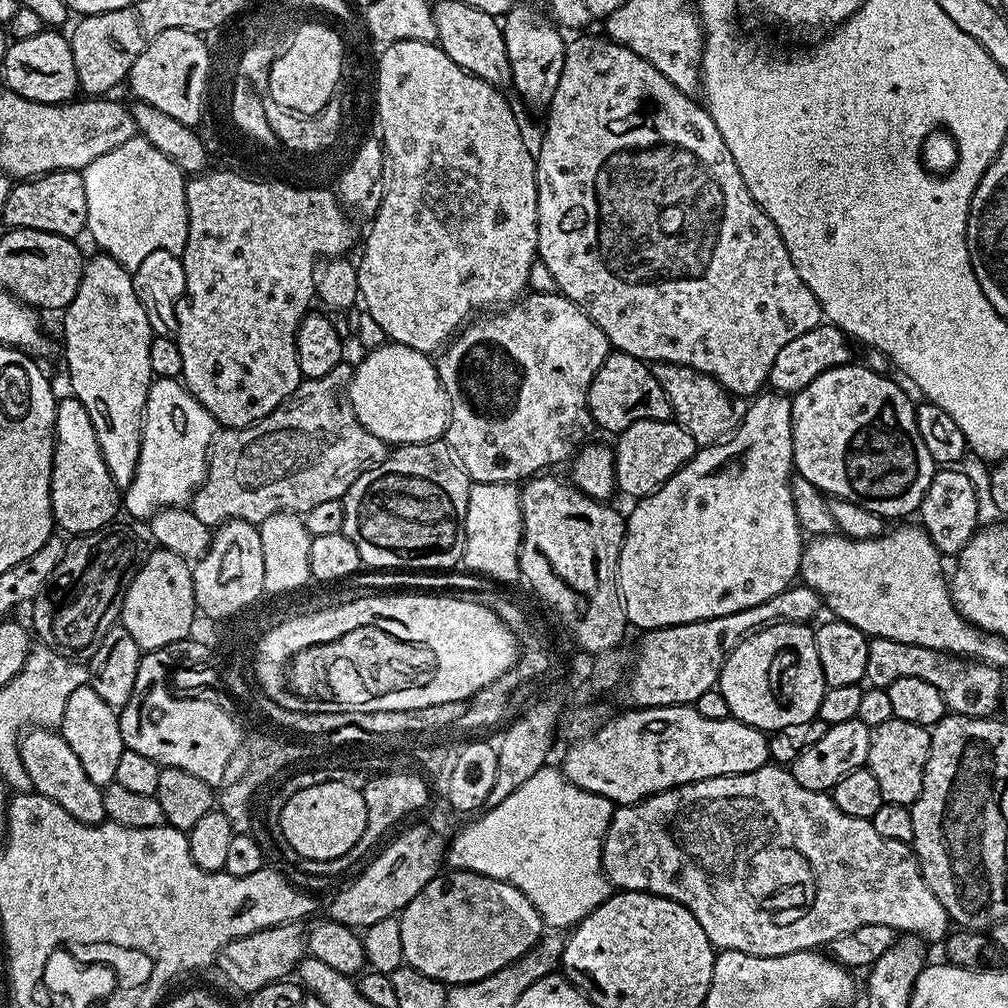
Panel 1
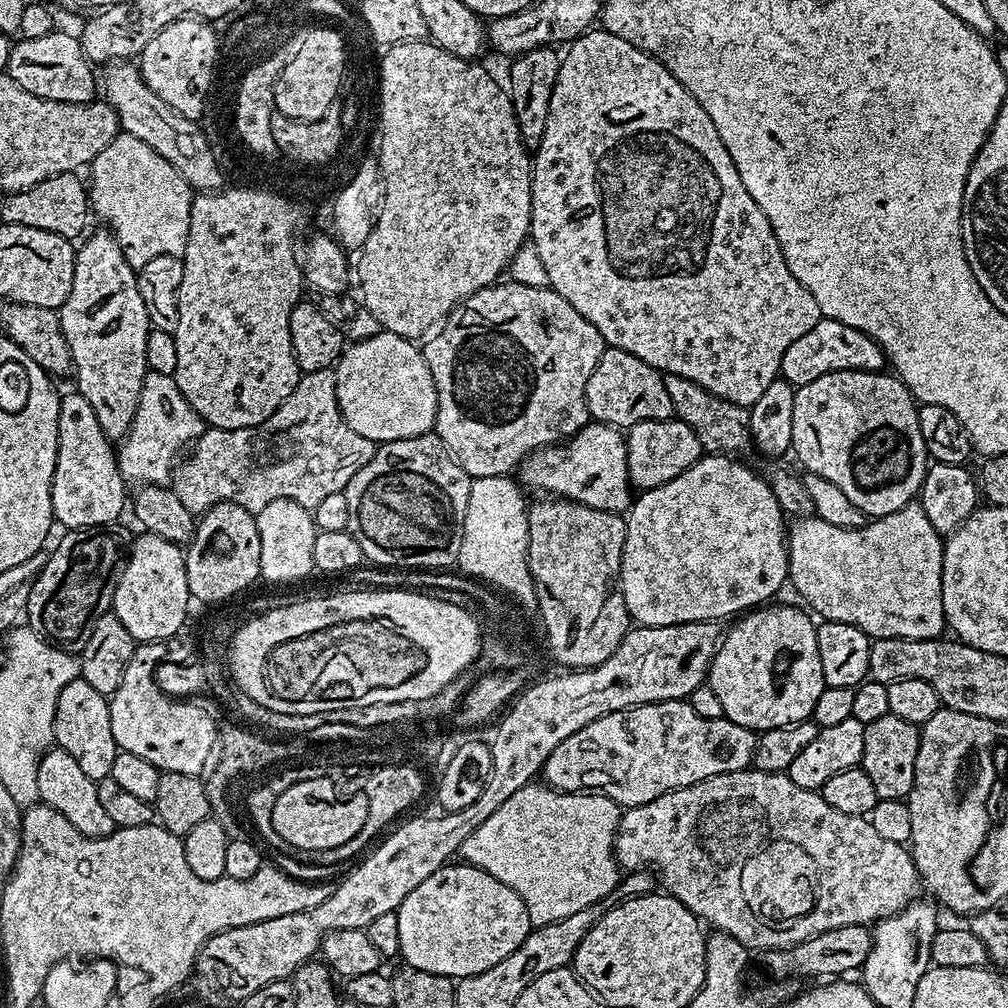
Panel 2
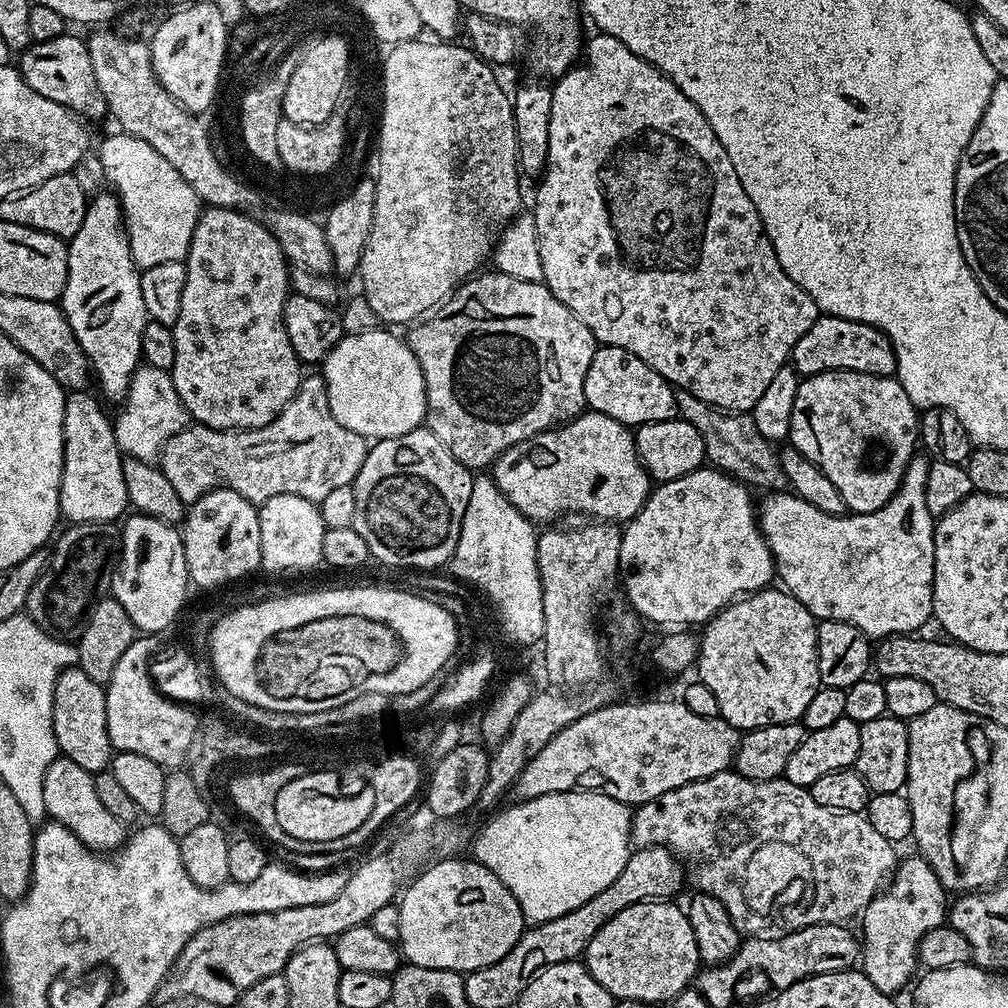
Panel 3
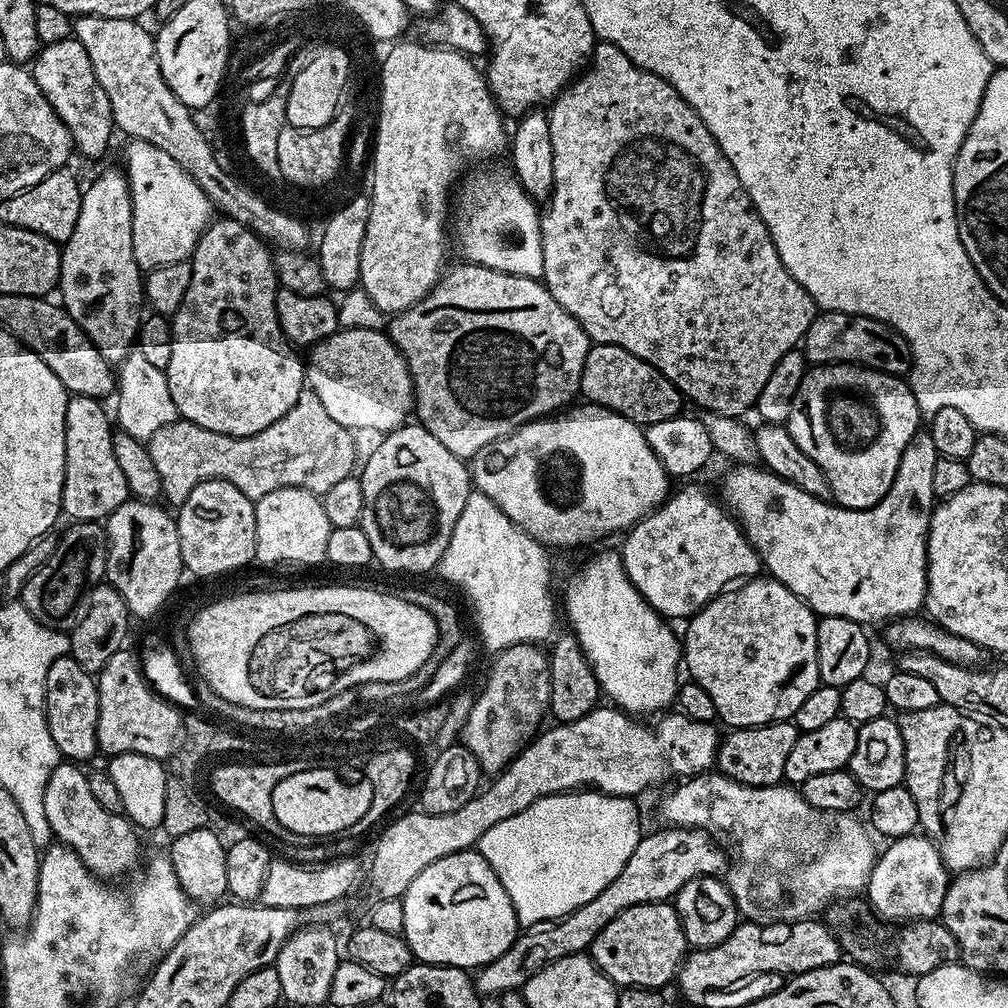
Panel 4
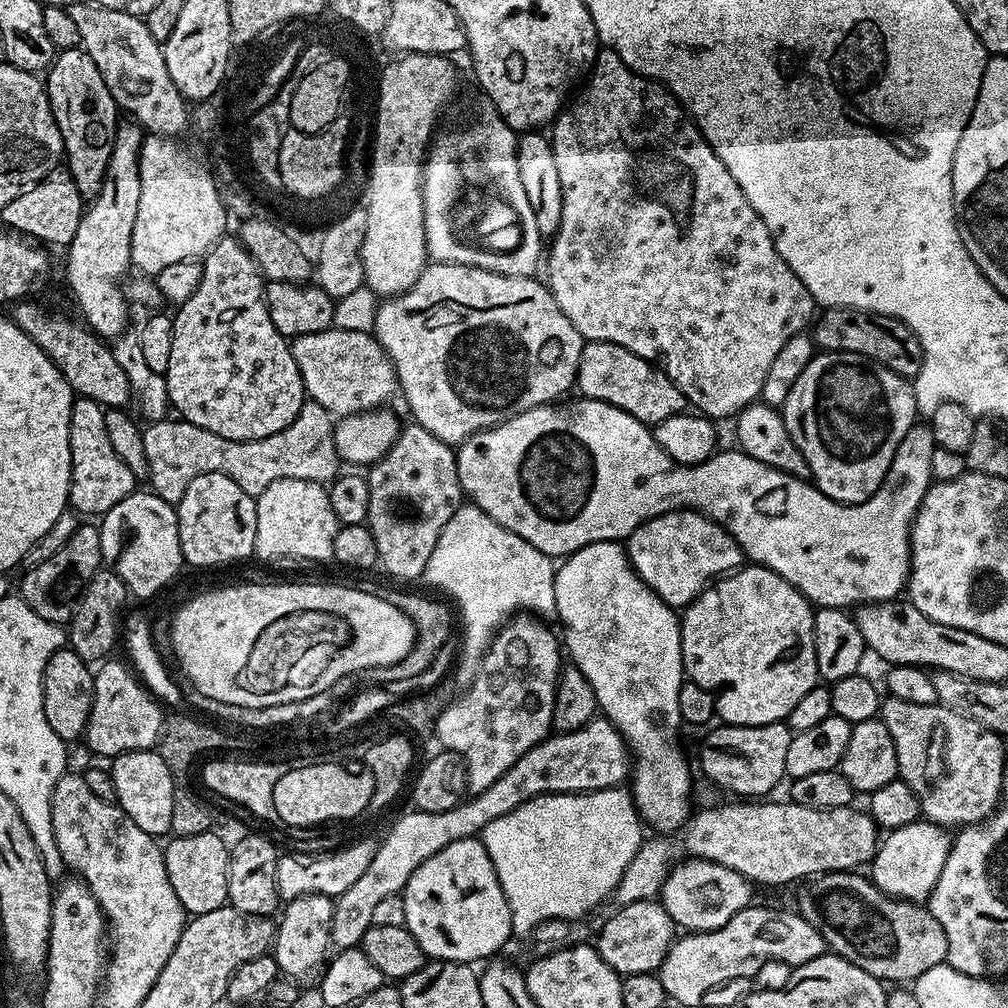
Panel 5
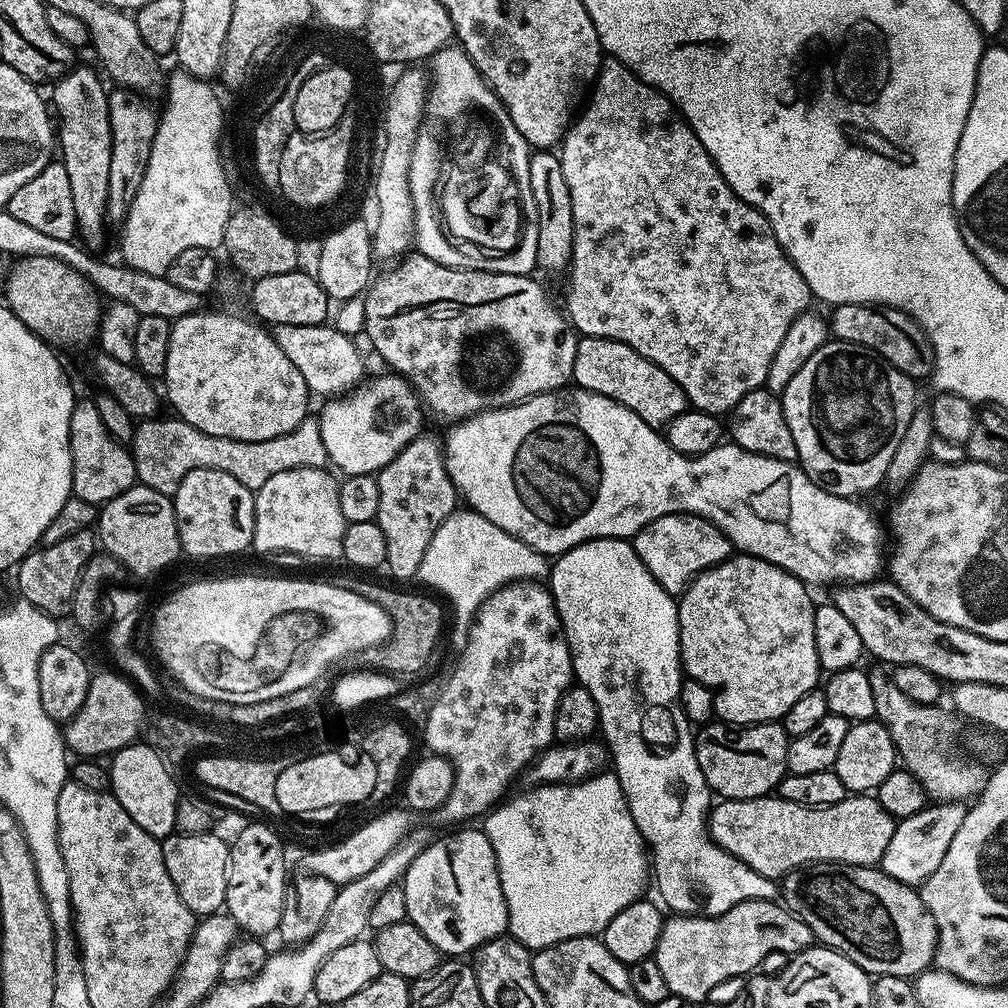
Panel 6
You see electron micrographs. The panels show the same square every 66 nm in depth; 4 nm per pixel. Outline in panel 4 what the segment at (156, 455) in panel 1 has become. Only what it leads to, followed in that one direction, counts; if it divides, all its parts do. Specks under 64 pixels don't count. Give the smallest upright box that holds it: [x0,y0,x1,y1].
[115,350,178,442]

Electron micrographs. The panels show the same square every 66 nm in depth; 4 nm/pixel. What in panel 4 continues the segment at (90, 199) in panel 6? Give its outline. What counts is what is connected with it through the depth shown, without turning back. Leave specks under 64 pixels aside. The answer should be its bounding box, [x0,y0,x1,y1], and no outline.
[30,38,114,156]

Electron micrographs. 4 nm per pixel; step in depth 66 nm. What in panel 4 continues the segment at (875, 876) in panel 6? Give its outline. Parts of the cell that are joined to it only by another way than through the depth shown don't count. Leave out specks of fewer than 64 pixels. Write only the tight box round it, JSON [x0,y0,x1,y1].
[826,898,960,978]

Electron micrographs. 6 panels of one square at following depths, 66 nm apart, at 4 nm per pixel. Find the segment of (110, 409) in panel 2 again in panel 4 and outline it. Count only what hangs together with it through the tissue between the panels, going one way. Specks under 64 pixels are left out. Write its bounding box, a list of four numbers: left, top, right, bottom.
[59,168,142,366]

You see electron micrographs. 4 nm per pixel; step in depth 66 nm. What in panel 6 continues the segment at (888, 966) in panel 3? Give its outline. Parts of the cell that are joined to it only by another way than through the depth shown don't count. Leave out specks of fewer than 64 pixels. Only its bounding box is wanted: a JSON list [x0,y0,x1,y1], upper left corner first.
[879,802,965,884]

